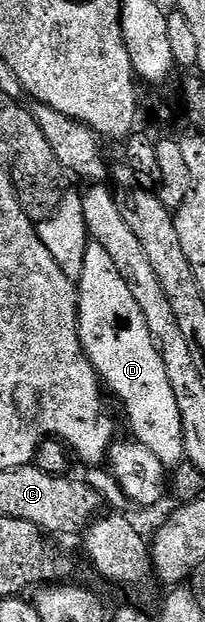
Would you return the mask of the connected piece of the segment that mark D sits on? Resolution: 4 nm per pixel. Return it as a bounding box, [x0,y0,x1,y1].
[78,241,185,468]

